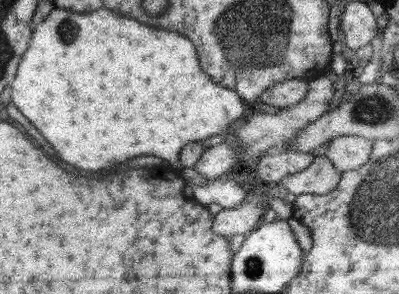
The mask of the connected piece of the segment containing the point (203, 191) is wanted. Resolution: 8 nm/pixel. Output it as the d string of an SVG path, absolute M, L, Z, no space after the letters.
M210 179L205 186L196 186L186 181L186 186L192 189L192 198L204 206L212 203L219 204L224 209L234 208L244 202L248 188L240 186L234 180L222 182L218 179Z

